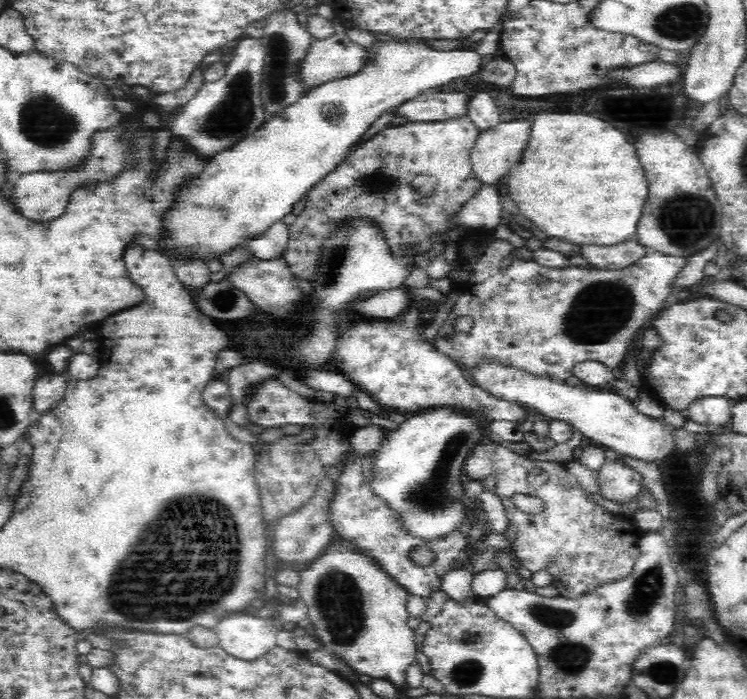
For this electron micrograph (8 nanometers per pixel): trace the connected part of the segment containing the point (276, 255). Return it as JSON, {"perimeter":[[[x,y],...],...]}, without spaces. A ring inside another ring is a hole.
{"perimeter":[[[280,221],[273,224],[264,234],[254,237],[254,240],[249,240],[244,247],[258,260],[275,261],[283,258],[288,242],[288,228]]]}

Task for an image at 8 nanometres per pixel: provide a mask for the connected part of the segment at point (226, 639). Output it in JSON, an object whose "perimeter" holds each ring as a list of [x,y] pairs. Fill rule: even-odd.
{"perimeter":[[[247,612],[227,616],[215,628],[218,647],[231,657],[252,662],[267,655],[277,644],[273,618],[253,616]]]}

